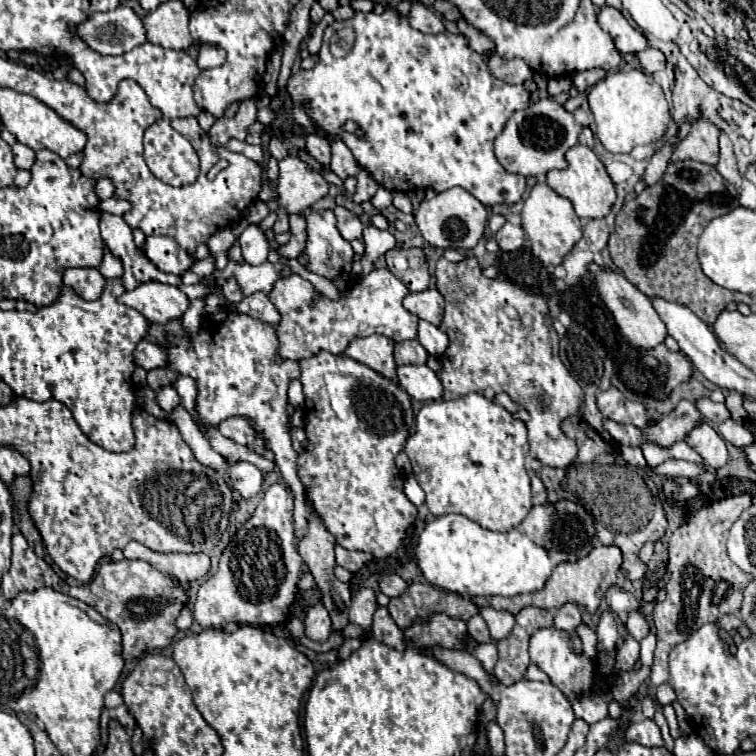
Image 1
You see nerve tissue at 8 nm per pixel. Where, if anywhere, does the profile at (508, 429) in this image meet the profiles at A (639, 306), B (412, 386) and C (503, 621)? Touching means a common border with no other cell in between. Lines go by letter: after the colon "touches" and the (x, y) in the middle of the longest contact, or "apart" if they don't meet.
A: apart
B: touches (432, 400)
C: apart

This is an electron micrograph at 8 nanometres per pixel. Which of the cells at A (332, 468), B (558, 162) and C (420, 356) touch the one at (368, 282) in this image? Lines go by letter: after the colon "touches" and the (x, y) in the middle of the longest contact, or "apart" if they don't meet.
A: touches (318, 353)
B: apart
C: touches (405, 339)

